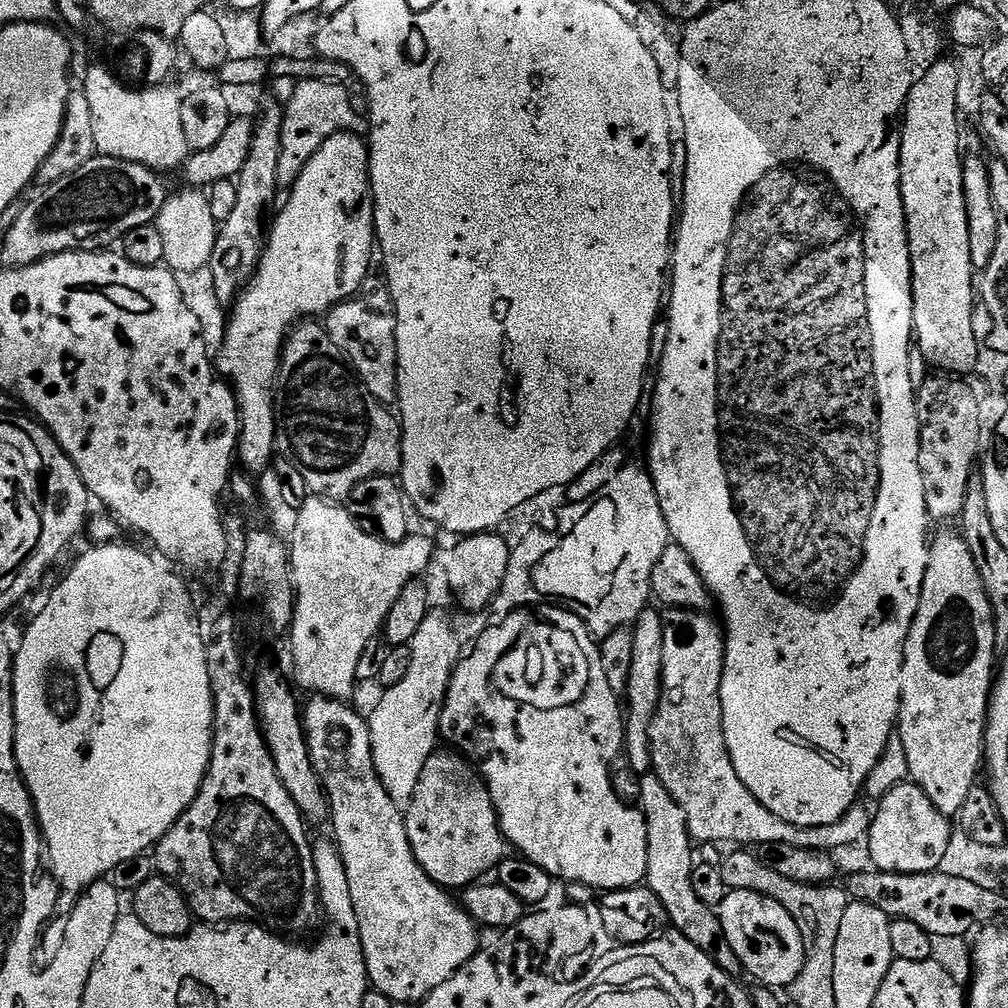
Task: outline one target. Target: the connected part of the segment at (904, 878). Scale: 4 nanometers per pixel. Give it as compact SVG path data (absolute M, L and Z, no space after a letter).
M875 870L847 877L849 897L878 906L889 918L909 920L922 926L929 936L967 935L974 924L988 924L1004 910L1004 898L997 889L980 886L965 878L948 876L939 870L922 874L902 874Z

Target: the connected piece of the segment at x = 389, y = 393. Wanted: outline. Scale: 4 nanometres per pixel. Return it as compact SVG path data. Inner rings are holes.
M349 298L327 313L326 327L368 393L381 404L391 405L396 400L396 325L393 317L370 310L359 299Z

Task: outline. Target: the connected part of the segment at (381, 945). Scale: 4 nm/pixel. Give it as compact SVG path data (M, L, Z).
M319 694L313 695L311 697L312 701L307 705L306 703L302 708L302 719L304 721L304 736L308 739L308 749L310 750L310 758L312 759L312 765L314 766L314 770L319 772L320 781L324 784L324 793L328 795L328 807L330 809L330 825L332 824L332 832L331 835L334 837L334 843L337 848L340 850L340 857L342 858L342 862L344 863L344 869L346 870L346 882L350 884L350 902L354 902L354 914L358 918L358 934L360 935L360 941L362 942L362 950L364 951L364 965L366 966L366 970L368 971L368 983L371 985L373 989L377 992L381 992L382 994L386 994L386 998L390 998L397 1005L400 1004L412 1004L415 1005L417 1002L424 999L425 996L429 996L434 989L442 984L442 982L449 980L452 975L460 969L463 964L467 962L467 960L476 952L478 947L478 935L476 936L476 928L478 929L477 921L473 920L472 915L469 914L467 910L464 909L463 903L451 900L449 893L445 891L445 889L441 888L440 885L435 884L433 880L426 874L426 870L422 870L422 866L417 860L414 858L414 850L410 846L410 842L408 841L408 835L406 834L406 826L404 825L404 812L402 811L401 805L396 804L391 798L390 794L386 790L386 786L382 786L382 782L378 778L378 774L374 770L374 762L372 761L372 747L370 746L370 730L368 729L367 719L362 715L359 716L358 713L355 712L354 709L351 708L351 703L345 702L343 700L337 700L330 696L321 696Z

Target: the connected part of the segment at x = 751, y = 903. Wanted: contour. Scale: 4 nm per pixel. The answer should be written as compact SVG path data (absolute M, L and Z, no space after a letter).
M734 888L725 895L722 903L718 905L718 915L724 931L724 943L731 946L734 954L740 959L741 969L745 973L748 971L761 985L773 990L787 989L794 977L800 973L800 968L804 964L802 938L798 934L798 926L791 914L781 904L774 902L774 898L763 896L752 888Z

